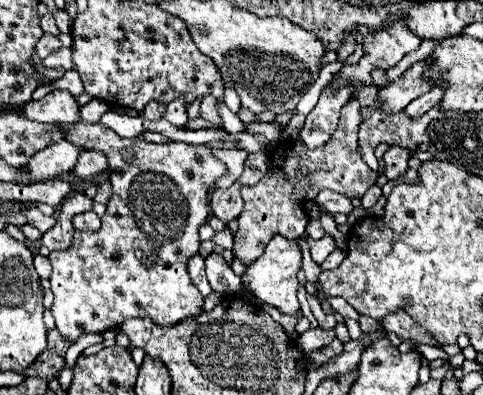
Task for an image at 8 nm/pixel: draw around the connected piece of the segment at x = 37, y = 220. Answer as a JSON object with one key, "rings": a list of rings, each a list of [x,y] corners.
{"rings":[[[31,208],[31,210],[27,212],[27,216],[29,216],[29,224],[31,224],[31,226],[35,226],[35,228],[39,228],[41,232],[51,230],[51,228],[53,228],[53,224],[57,222],[53,216],[43,214],[39,208]]]}

